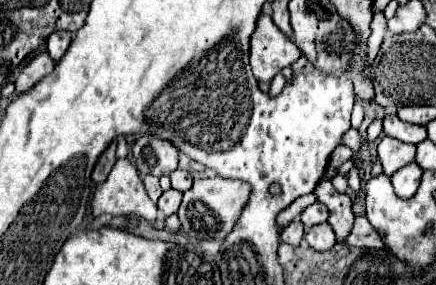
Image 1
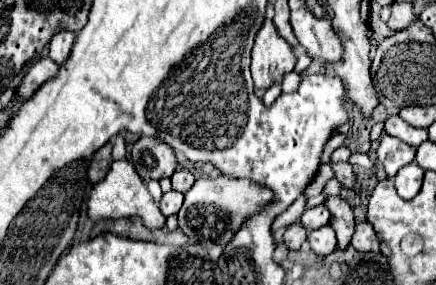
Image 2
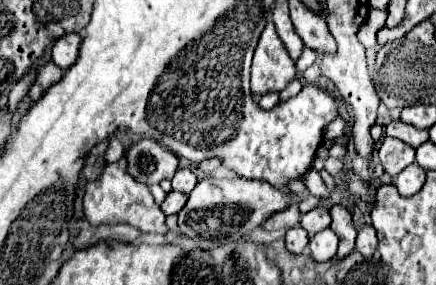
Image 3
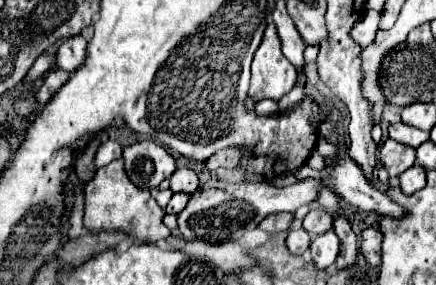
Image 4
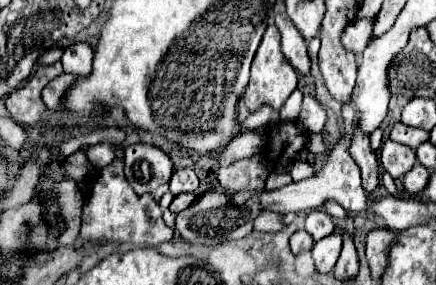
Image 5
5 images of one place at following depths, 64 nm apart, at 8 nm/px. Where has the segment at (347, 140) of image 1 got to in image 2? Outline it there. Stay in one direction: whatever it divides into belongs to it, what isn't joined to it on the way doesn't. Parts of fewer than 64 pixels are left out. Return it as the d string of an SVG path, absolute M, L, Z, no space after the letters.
M336 134L334 135L329 142L326 144L323 154L322 154L322 163L329 163L330 162L330 156L332 154L332 152L344 145L347 141L347 135L346 134Z

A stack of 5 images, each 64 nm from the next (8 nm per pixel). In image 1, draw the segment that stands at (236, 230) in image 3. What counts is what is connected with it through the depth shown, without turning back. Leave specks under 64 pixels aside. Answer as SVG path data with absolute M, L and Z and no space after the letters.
M220 176L194 180L192 188L184 192L184 198L182 198L182 204L178 210L178 216L182 222L182 232L188 234L190 238L198 238L198 240L206 240L206 238L224 240L232 232L242 210L246 208L248 200L250 200L250 192L252 192L252 188L244 180L226 180Z

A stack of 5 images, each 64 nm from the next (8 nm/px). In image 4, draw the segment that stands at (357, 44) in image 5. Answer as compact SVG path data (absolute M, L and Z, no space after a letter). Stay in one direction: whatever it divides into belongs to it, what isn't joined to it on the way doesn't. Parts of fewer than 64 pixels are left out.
M366 12L366 16L356 26L352 26L350 30L352 40L358 46L366 48L374 41L378 24L380 24L380 12Z

